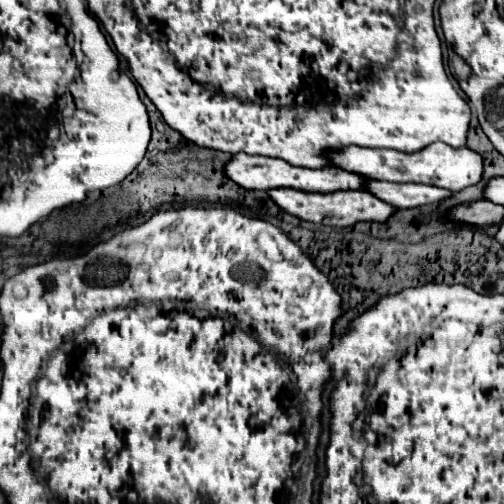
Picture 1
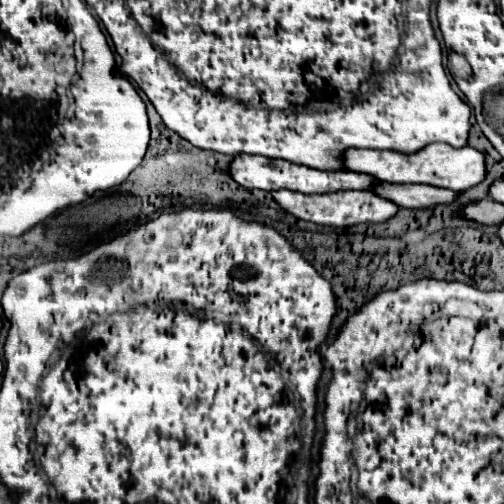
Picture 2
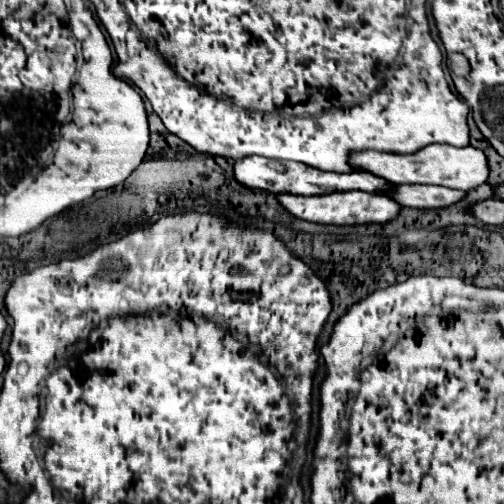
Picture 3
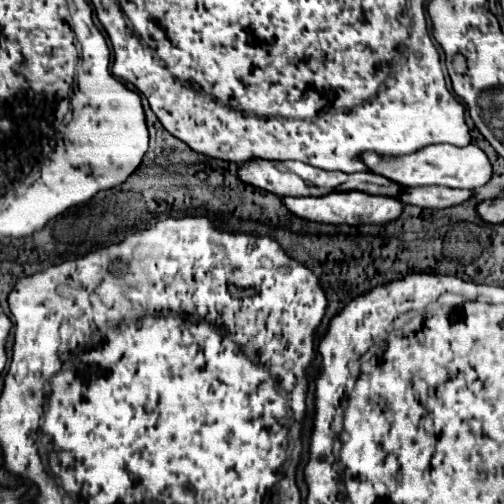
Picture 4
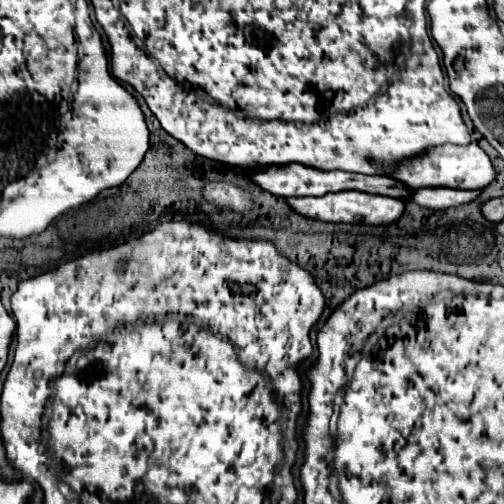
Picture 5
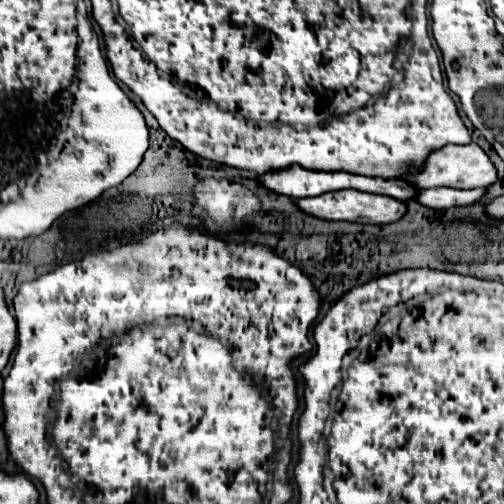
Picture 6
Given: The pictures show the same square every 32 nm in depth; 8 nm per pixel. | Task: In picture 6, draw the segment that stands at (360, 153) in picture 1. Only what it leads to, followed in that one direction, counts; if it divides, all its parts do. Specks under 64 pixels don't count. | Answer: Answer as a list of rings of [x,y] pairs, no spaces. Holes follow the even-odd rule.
[[[470,142],[466,146],[446,144],[444,148],[434,150],[428,156],[422,172],[418,172],[414,176],[404,176],[404,180],[412,182],[416,188],[436,188],[436,186],[450,186],[450,188],[478,188],[478,186],[482,186],[482,188],[488,188],[496,182],[496,178],[498,176],[496,176],[494,164],[486,156],[486,152],[474,142]]]

